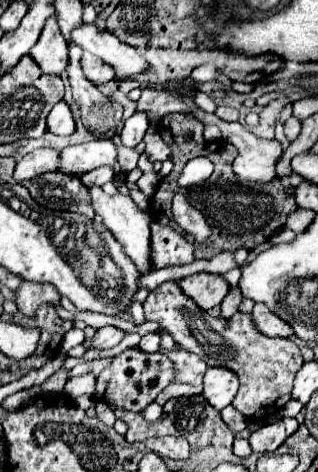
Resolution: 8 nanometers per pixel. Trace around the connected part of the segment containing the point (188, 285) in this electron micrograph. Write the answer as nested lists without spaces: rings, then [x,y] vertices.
[[[204,271],[202,273],[194,273],[190,277],[184,277],[180,281],[180,287],[204,311],[220,305],[222,299],[228,295],[228,289],[230,289],[230,285],[226,283],[226,279],[222,275],[204,273]]]

